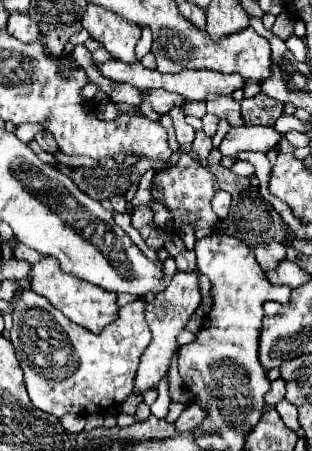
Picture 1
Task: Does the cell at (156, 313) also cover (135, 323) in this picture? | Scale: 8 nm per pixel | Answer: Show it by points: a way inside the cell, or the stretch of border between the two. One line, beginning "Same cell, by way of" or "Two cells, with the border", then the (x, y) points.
Two cells, with the border (133, 392), (135, 375), (137, 374), (141, 355), (143, 355), (151, 342), (151, 332), (149, 331), (144, 314), (146, 303)

